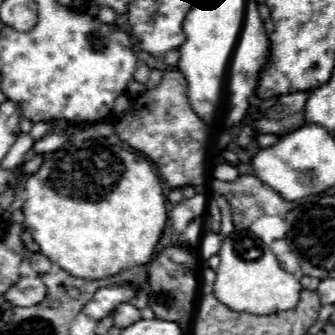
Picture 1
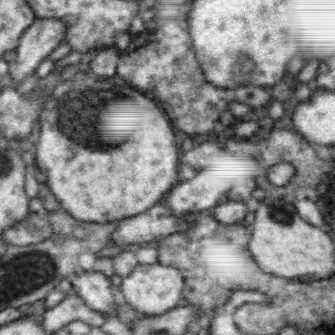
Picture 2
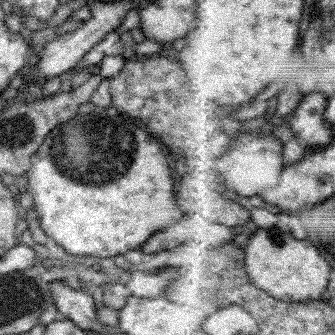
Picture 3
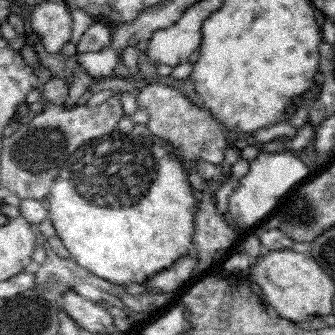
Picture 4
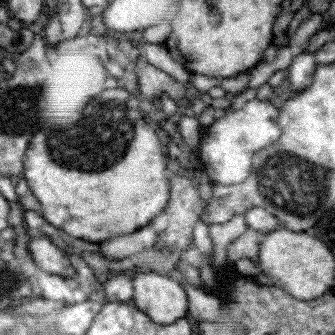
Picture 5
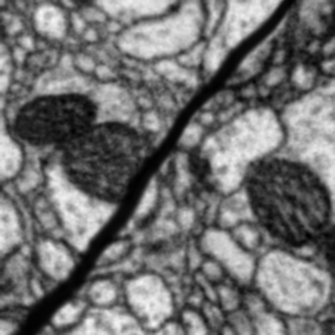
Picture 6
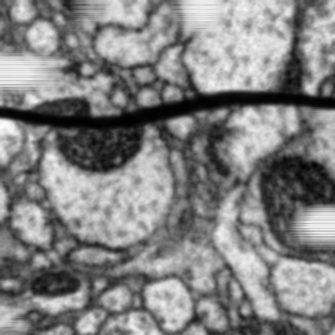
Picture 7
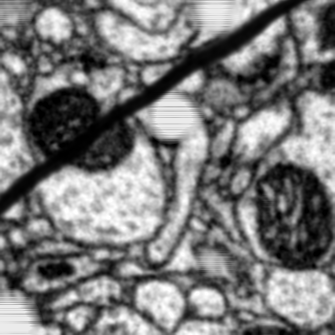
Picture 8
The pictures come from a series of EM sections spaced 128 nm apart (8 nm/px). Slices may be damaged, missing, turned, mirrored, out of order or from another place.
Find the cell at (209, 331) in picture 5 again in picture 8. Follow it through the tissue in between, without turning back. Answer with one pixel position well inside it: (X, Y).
(206, 302)

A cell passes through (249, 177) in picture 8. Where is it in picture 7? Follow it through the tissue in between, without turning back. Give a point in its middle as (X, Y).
(247, 264)

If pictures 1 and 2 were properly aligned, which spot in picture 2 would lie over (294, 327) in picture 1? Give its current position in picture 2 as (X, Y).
(323, 288)

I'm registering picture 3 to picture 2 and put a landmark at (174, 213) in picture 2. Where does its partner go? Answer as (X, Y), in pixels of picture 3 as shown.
(166, 244)

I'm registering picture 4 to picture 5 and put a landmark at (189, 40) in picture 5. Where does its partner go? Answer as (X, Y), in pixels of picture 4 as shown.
(218, 81)

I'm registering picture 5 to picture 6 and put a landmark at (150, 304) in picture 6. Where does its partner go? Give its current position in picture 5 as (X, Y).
(165, 301)

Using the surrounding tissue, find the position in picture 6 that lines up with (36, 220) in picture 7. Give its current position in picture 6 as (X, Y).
(51, 248)

